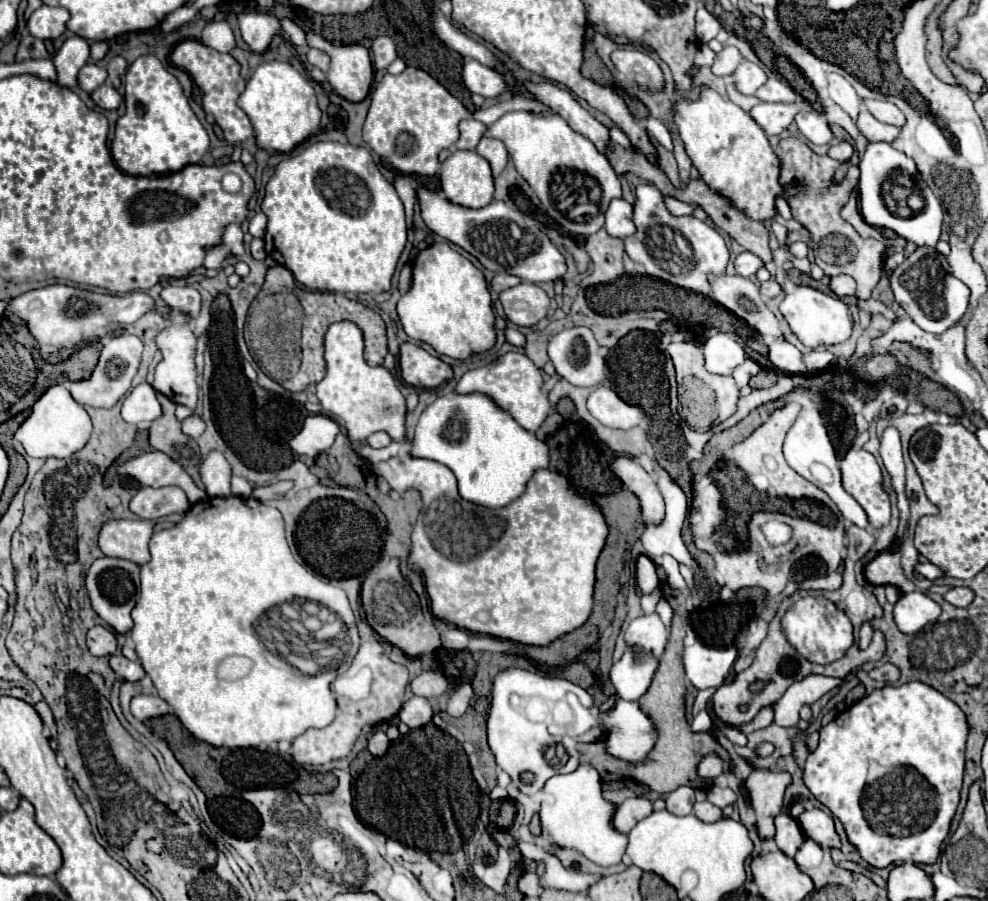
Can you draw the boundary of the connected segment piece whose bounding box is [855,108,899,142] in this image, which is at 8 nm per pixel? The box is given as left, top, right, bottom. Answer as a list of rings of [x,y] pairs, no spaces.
[[[861,110],[857,116],[857,128],[869,142],[893,142],[899,136],[899,128],[879,122],[869,110]]]

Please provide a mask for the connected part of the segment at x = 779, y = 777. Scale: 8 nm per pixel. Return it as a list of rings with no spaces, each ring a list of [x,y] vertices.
[[[755,768],[751,776],[745,780],[745,788],[749,792],[749,800],[757,816],[757,830],[761,838],[775,836],[773,818],[781,812],[783,796],[789,784],[789,772],[771,772],[761,768]]]

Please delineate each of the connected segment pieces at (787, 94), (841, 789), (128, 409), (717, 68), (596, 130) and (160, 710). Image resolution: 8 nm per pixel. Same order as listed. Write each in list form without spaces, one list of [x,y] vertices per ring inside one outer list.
[[[769,78],[755,94],[759,100],[763,102],[785,102],[785,104],[793,104],[793,102],[803,102],[803,98],[783,80],[779,78]]]
[[[915,680],[901,686],[875,688],[819,730],[819,746],[807,756],[803,782],[841,820],[849,842],[873,868],[901,862],[933,864],[941,854],[941,844],[949,834],[959,804],[967,732],[965,712],[929,684]]]
[[[147,382],[133,388],[133,392],[123,400],[121,416],[129,424],[149,424],[161,416],[161,406],[155,396],[155,388]]]
[[[725,46],[725,48],[717,54],[711,70],[713,70],[713,74],[717,74],[717,76],[731,76],[731,74],[735,72],[735,68],[741,64],[741,60],[743,60],[743,58],[741,58],[741,54],[739,54],[739,50],[737,50],[735,46]]]
[[[517,82],[519,86],[523,86],[529,94],[533,94],[537,100],[541,100],[543,104],[551,106],[559,116],[563,116],[567,120],[567,124],[591,138],[591,142],[595,142],[595,146],[599,146],[599,152],[607,154],[607,144],[609,142],[609,128],[603,126],[601,122],[597,122],[577,100],[575,96],[567,90],[567,88],[561,88],[553,82],[541,82],[541,84],[535,84],[535,82]]]
[[[135,696],[131,700],[131,714],[141,722],[155,716],[163,716],[169,710],[169,704],[159,696]]]

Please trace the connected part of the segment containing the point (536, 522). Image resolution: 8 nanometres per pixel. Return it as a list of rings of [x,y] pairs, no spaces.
[[[403,454],[379,462],[375,474],[387,478],[391,488],[399,494],[407,490],[417,490],[421,494],[423,508],[411,536],[413,550],[409,564],[425,576],[431,610],[437,618],[469,632],[531,646],[547,646],[587,622],[593,608],[595,564],[605,546],[609,528],[593,498],[581,496],[567,476],[551,470],[537,470],[527,490],[517,500],[503,508],[489,510],[463,502],[457,494],[455,474],[439,462]]]

